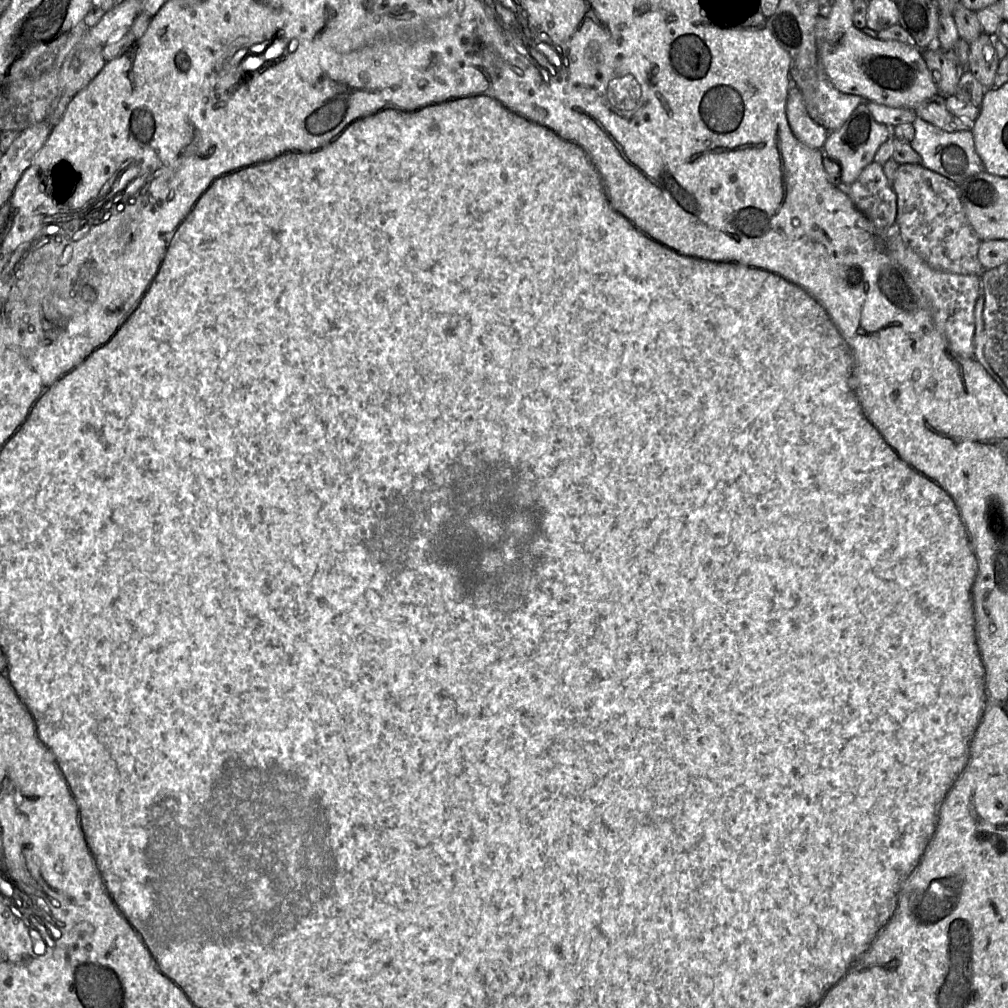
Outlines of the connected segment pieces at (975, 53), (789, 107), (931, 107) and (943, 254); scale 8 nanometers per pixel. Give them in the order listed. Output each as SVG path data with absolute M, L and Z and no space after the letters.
M984 32L969 44L968 70L985 88L993 87L995 74L999 65L999 59L993 46L994 36Z
M790 75L785 112L794 136L801 143L812 149L823 148L829 131L809 117L802 94L791 81Z
M936 95L914 109L917 117L946 132L972 130L973 122L951 114L945 106L945 98Z
M900 164L892 188L897 197L896 231L905 244L933 269L981 277L986 270L978 259L978 249L982 241L975 235L966 219L958 185L922 165Z

